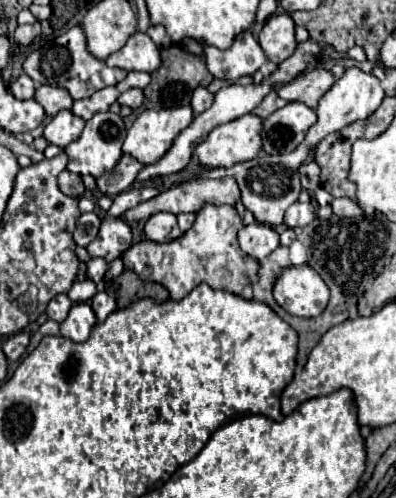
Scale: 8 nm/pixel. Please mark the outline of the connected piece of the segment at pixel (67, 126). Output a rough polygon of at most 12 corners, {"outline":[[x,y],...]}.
{"outline":[[60,111],[44,127],[44,139],[66,147],[82,133],[84,121]]}

